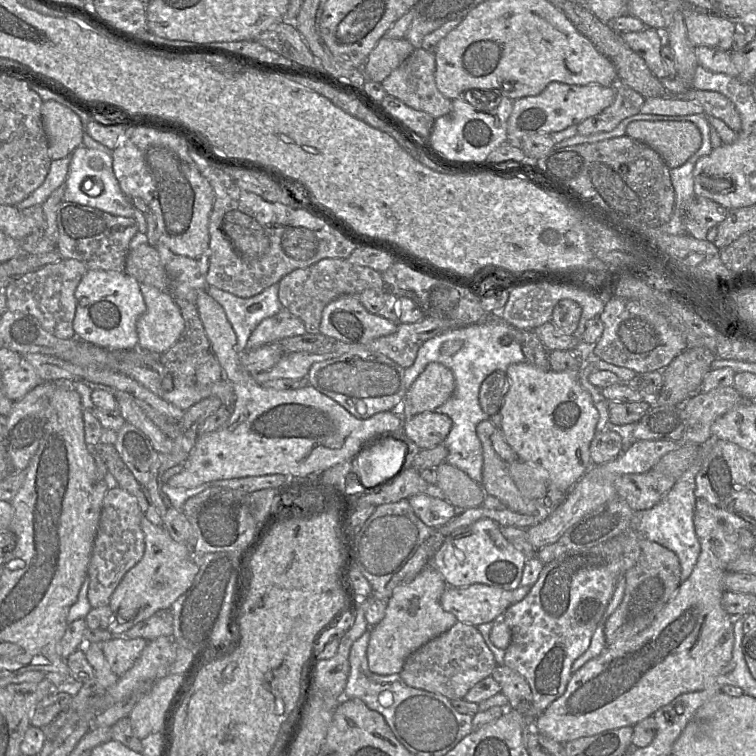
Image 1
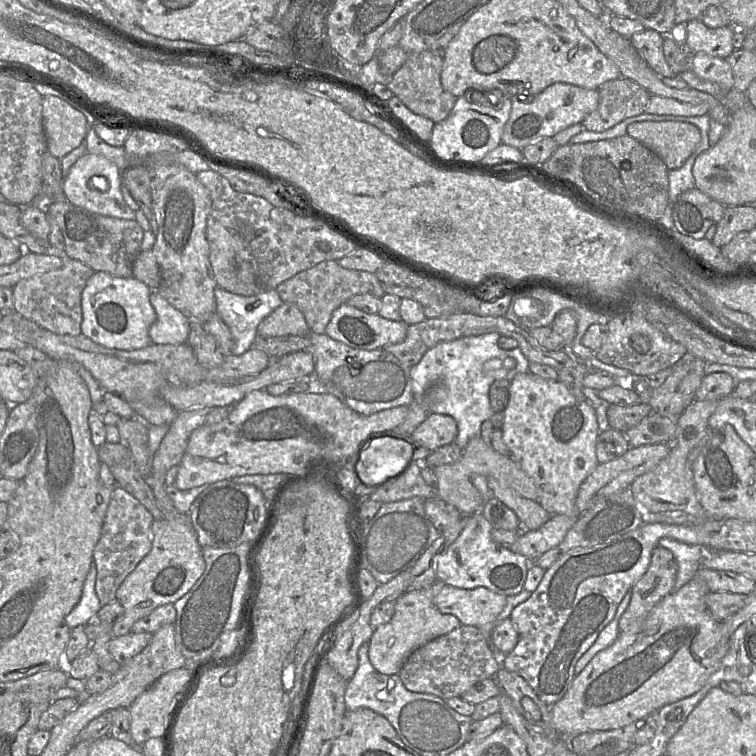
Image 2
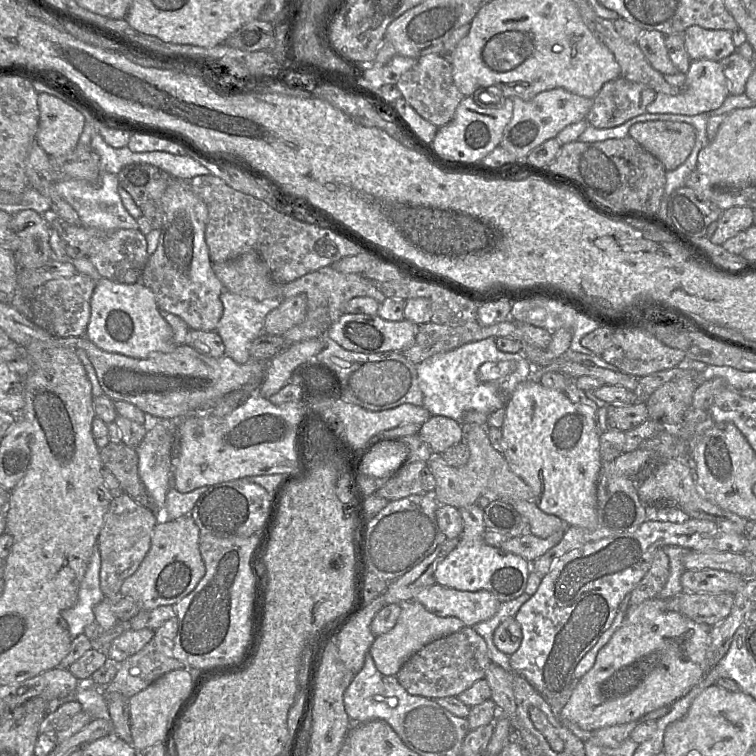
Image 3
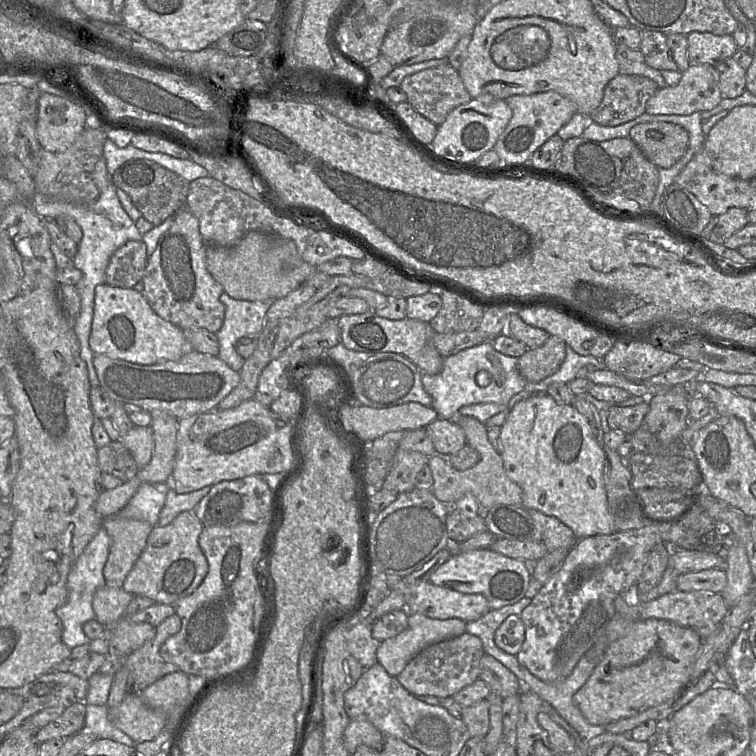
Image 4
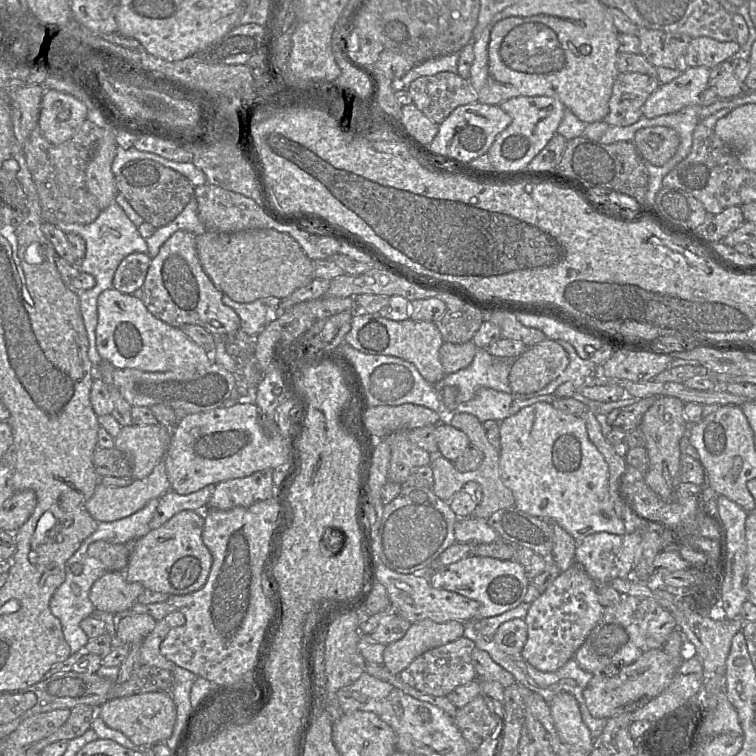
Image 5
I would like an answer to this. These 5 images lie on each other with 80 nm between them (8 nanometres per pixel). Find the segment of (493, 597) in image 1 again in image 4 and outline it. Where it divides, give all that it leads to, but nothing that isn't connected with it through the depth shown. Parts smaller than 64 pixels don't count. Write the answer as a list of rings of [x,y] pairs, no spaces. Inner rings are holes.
[[[386,576],[386,582],[388,590],[397,590],[404,596],[405,609],[409,614],[423,614],[438,620],[457,618],[467,623],[478,620],[490,611],[488,601],[482,594],[464,594],[431,584],[429,581],[404,583],[403,577],[397,576]]]

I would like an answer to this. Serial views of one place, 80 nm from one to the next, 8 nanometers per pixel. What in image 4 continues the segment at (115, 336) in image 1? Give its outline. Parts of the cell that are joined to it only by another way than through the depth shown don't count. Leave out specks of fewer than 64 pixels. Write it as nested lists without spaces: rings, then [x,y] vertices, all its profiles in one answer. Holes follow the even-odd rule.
[[[108,283],[97,285],[94,314],[89,344],[94,353],[104,354],[112,359],[124,360],[140,365],[152,365],[164,361],[175,361],[194,350],[186,340],[183,329],[164,320],[150,307],[145,296],[134,288],[120,288]]]

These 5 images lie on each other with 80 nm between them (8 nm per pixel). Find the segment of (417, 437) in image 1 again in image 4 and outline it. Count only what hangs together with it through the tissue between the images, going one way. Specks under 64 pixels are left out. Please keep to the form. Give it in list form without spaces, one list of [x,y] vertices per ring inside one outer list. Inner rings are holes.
[[[437,418],[425,428],[435,448],[435,454],[447,457],[459,451],[466,444],[462,428],[452,420]]]

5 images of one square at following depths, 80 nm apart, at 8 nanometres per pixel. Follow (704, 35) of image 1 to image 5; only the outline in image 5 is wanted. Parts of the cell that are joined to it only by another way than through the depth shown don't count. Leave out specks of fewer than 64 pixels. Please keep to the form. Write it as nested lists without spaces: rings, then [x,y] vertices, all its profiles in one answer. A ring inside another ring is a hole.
[[[709,37],[692,38],[686,53],[688,67],[714,68],[724,61],[731,61],[740,51],[737,41],[720,42]]]

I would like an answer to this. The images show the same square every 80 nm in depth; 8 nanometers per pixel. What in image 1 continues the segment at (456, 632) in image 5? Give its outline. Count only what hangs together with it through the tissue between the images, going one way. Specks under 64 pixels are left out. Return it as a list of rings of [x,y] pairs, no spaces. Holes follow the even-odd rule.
[[[426,566],[412,581],[396,587],[389,599],[385,616],[376,626],[371,627],[371,634],[367,647],[367,661],[369,670],[378,675],[399,674],[406,659],[420,647],[450,630],[456,623],[456,617],[446,612],[441,604],[440,597],[447,587],[441,574],[433,567]]]

